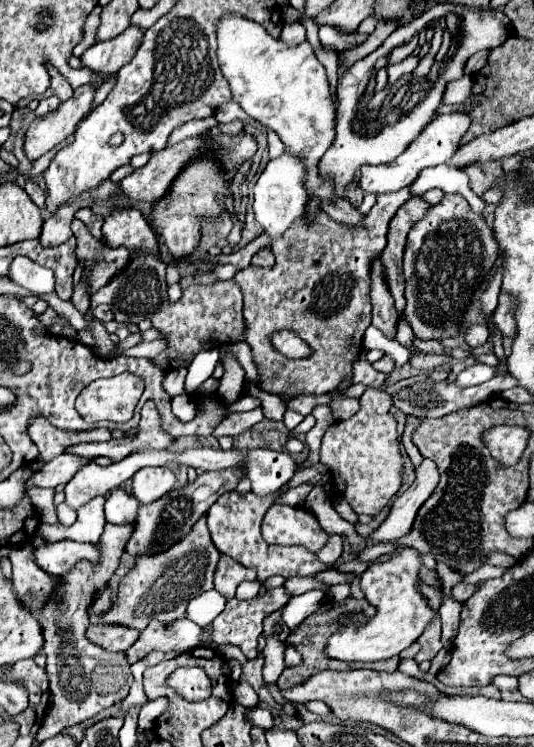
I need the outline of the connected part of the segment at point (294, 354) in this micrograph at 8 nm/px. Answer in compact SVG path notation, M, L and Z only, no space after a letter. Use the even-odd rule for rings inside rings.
M277 332L273 336L273 346L289 358L305 358L311 352L309 346L303 340L299 340L295 332Z

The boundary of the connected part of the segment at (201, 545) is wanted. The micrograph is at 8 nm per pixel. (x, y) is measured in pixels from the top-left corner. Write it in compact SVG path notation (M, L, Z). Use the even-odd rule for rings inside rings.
M205 516L193 524L191 532L173 544L165 552L153 556L141 556L137 566L123 578L119 584L119 600L113 608L103 616L101 622L107 624L123 624L129 628L143 630L151 620L175 620L185 616L187 602L201 594L203 590L213 588L213 572L219 560L219 550L213 546L209 538L209 530L205 526Z

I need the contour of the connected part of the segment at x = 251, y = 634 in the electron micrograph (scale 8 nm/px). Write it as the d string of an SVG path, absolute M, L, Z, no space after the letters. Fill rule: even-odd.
M275 588L275 590L267 590L263 596L255 596L253 600L229 600L225 610L211 622L211 640L213 640L213 646L221 646L221 644L235 644L241 648L241 652L247 656L247 660L253 660L257 658L257 636L263 632L263 620L279 610L281 606L285 606L289 602L289 594L285 592L285 588Z

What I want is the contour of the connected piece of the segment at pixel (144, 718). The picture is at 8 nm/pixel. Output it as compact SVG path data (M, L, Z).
M161 698L161 700L151 700L149 704L145 704L145 706L139 710L139 716L137 716L139 730L149 730L149 728L153 728L155 718L161 716L161 712L165 712L167 706L169 706L169 700L165 700L165 698Z

